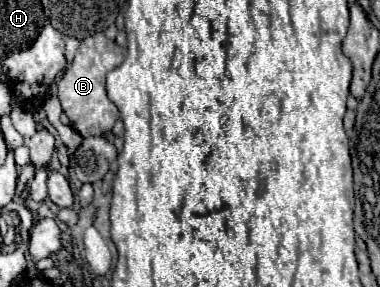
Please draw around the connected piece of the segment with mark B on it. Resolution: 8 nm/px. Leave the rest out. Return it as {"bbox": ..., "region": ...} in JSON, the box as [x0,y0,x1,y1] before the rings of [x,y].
{"bbox":[58,33,126,137],"region":[[[98,33],[98,35],[92,35],[90,39],[82,41],[74,61],[66,67],[62,81],[58,81],[58,97],[60,97],[62,109],[68,115],[72,127],[82,137],[108,133],[114,127],[116,119],[120,117],[116,105],[106,97],[104,83],[106,83],[108,71],[118,67],[124,59],[126,59],[126,49],[116,45],[116,41],[106,39],[104,33]]]}

